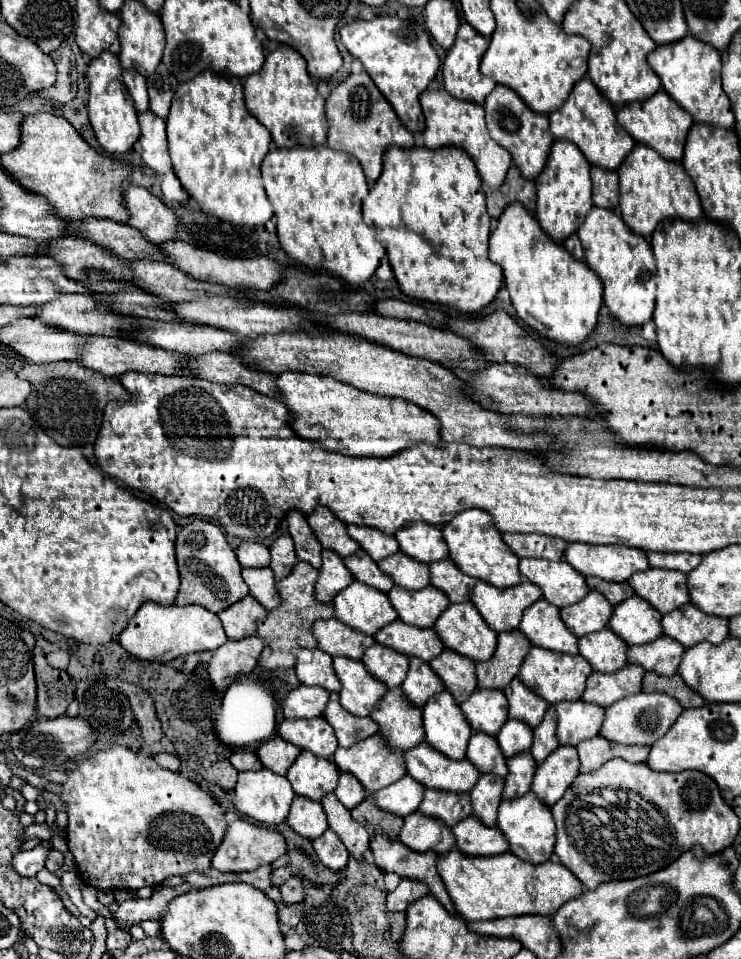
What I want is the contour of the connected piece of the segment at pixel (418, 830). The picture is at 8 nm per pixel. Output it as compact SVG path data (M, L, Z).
M410 813L404 817L404 827L398 839L416 853L434 851L436 855L444 855L454 847L452 831L434 817L426 817L422 813Z

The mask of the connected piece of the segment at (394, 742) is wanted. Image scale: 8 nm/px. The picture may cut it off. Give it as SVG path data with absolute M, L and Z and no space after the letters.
M390 689L370 711L370 717L378 723L378 733L390 749L404 753L424 741L422 711L410 707L400 689Z

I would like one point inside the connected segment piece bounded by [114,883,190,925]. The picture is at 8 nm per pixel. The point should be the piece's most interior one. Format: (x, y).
(130, 911)

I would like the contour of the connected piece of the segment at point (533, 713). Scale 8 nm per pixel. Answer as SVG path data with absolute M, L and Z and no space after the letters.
M514 679L506 689L506 699L510 703L508 707L508 717L526 723L528 727L538 727L538 723L544 719L548 703L544 703L542 697L526 689L518 679Z

